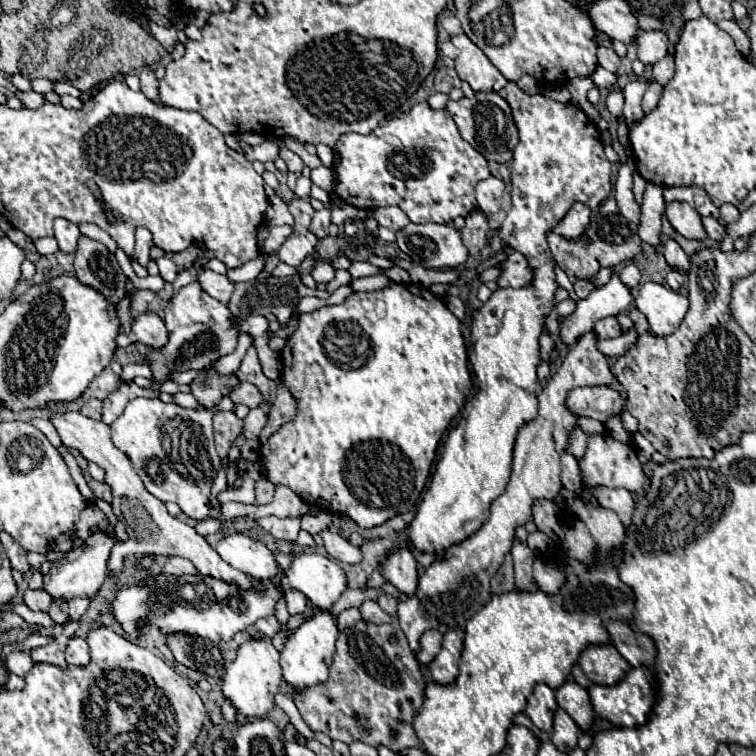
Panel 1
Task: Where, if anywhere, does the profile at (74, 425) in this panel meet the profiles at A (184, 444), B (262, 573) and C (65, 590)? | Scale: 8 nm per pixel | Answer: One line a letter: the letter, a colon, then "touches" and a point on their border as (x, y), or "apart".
A: touches (133, 467)
B: touches (235, 567)
C: touches (108, 560)

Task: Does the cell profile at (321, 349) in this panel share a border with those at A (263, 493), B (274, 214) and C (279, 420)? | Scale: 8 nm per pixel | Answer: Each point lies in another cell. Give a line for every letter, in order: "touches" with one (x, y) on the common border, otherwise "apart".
A: touches (270, 481)
B: apart
C: touches (296, 409)

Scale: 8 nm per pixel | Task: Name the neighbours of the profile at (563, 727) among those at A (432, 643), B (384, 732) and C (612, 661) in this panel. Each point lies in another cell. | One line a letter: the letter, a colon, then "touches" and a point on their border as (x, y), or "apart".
A: apart
B: apart
C: apart

